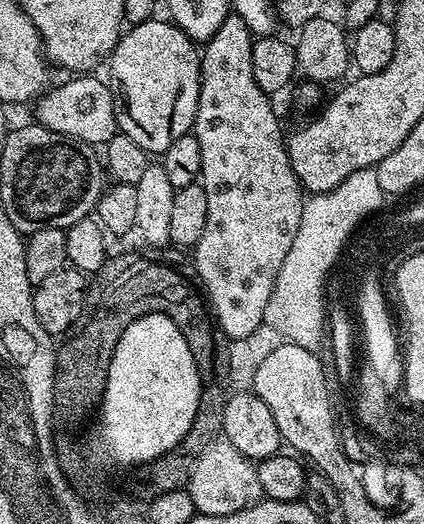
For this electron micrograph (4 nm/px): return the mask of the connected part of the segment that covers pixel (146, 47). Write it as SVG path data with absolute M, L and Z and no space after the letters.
M155 18L127 27L108 57L109 64L108 84L112 92L114 88L112 107L118 115L118 131L121 135L132 138L132 142L136 142L136 146L145 152L161 154L168 150L168 146L172 146L172 142L176 142L176 138L187 135L193 129L200 98L202 65L195 41L188 39L177 24L166 18Z

